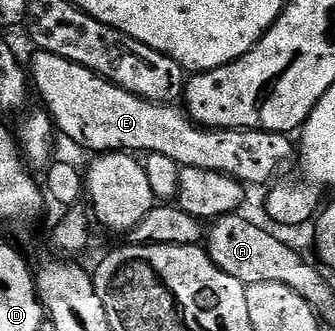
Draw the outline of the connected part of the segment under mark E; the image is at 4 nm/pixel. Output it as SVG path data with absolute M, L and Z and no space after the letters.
M35 49L34 55L28 58L28 73L33 89L42 97L41 105L47 114L54 119L57 133L62 134L70 142L83 146L86 150L94 150L95 155L111 152L139 152L143 155L159 154L168 156L168 160L176 160L179 168L204 168L208 172L220 172L232 176L238 182L269 183L269 178L289 160L295 157L296 146L285 134L273 134L267 130L207 130L190 119L185 109L165 102L149 102L116 84L107 78L101 78L96 72L76 64L59 54Z

